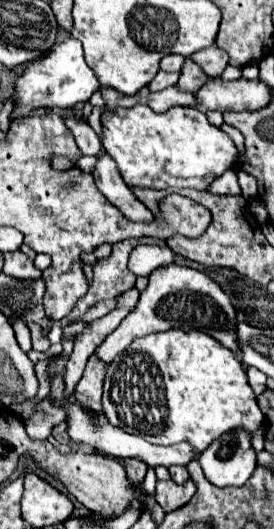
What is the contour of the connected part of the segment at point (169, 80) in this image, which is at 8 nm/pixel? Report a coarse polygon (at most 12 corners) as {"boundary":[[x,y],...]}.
{"boundary":[[159,71],[147,87],[161,91],[175,85],[179,73]]}

